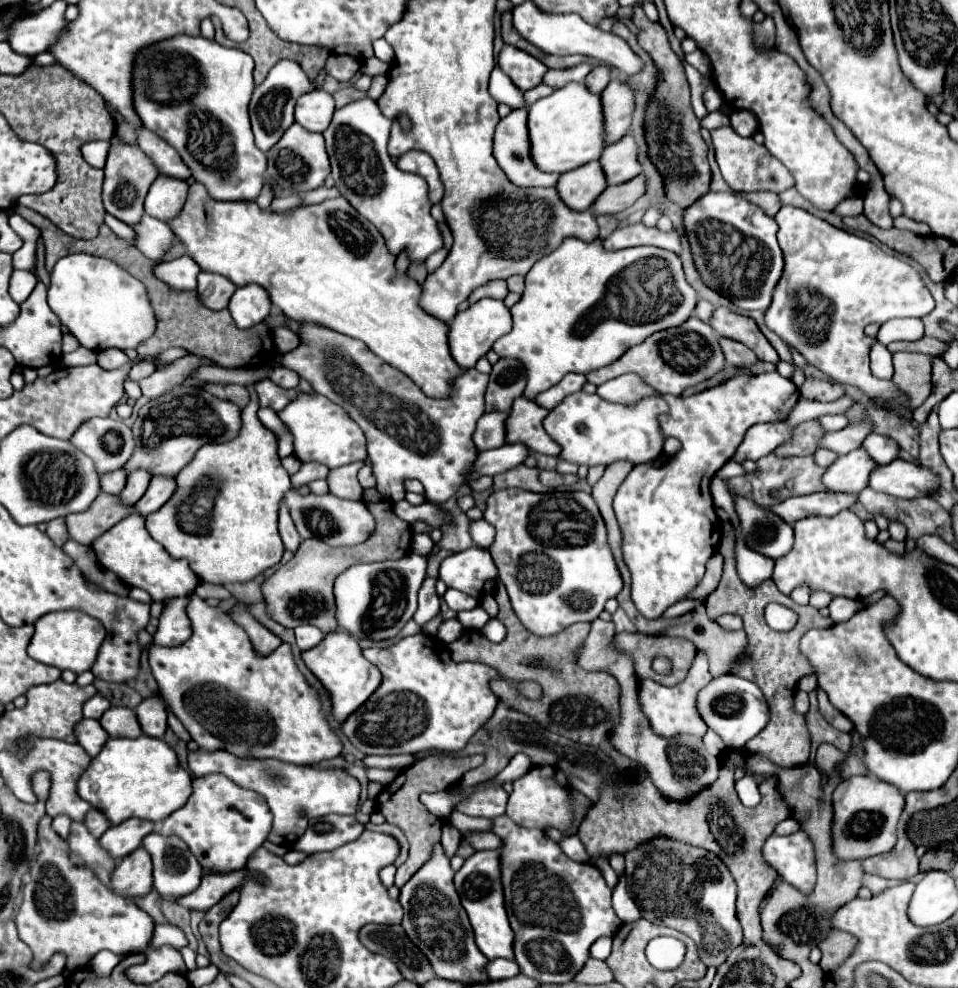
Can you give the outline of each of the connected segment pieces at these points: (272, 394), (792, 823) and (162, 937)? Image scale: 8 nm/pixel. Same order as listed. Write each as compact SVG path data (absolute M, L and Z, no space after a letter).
M263 379L255 383L255 391L259 397L261 407L271 407L275 411L281 411L289 401L293 401L293 395L297 395L295 389L283 389L275 385L271 379Z
M790 817L780 822L776 826L774 833L781 835L781 836L786 836L786 835L790 835L790 834L793 834L799 831L799 829L800 829L800 825L798 824L798 822L795 819Z
M163 923L163 925L155 927L155 935L153 935L150 945L154 948L169 945L179 951L187 945L187 935L183 933L181 927L171 925L171 923Z

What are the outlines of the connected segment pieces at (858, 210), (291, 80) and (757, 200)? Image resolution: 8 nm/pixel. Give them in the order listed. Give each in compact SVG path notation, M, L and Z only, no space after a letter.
M853 195L853 199L847 199L845 203L839 203L835 207L835 213L841 217L853 217L863 213L863 199L859 195Z
M281 59L265 77L261 85L255 87L251 103L249 103L249 115L251 115L251 127L255 135L255 145L265 153L269 151L281 135L295 123L293 119L293 107L299 95L313 91L313 83L309 83L307 75L301 71L301 67L291 59Z
M749 193L749 195L741 195L741 197L745 197L747 201L755 203L757 207L761 207L769 217L775 217L775 213L781 209L779 197L777 197L777 195L773 195L773 193L757 193L757 195Z

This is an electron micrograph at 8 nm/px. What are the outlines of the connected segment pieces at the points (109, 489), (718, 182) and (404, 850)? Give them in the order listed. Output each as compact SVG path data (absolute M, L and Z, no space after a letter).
M123 469L111 471L111 473L107 473L107 475L101 477L101 489L105 493L111 493L111 495L121 493L123 487L125 487L125 483L127 483L127 473Z
M711 163L713 165L713 179L711 179L711 191L731 191L729 185L721 179L721 173L719 173L719 167L717 163Z
M368 822L365 825L365 828L369 830L373 829L373 831L378 831L379 833L385 833L385 834L391 835L395 839L397 839L398 842L400 843L401 849L399 851L399 857L395 859L394 865L395 867L399 867L399 865L402 865L403 863L405 863L405 859L407 859L408 857L409 843L403 831L401 831L401 829L389 823L374 825L371 822Z

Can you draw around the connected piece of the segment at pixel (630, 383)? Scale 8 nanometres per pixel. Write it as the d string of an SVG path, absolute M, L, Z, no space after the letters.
M627 373L623 377L615 377L597 387L597 395L611 403L635 403L639 397L647 397L651 387L635 373Z

